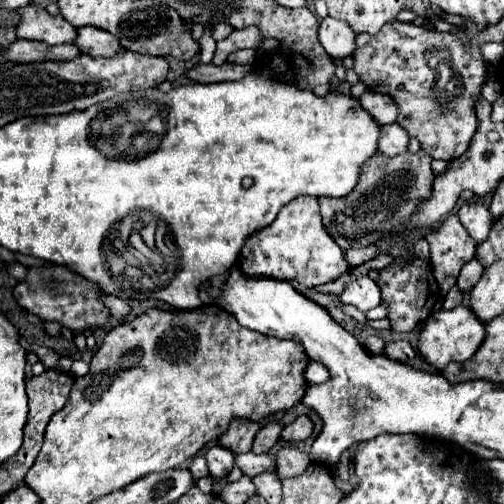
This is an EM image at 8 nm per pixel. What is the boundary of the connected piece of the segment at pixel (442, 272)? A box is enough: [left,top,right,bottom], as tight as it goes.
[427,214,477,294]

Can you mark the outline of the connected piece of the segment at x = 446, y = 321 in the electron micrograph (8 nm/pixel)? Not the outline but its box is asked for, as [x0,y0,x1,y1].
[417,306,485,370]

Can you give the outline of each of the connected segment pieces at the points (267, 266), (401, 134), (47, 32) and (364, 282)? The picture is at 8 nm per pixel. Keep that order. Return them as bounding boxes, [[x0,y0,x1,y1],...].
[[237,196,353,288],[377,124,409,156],[17,6,77,44],[341,276,381,312]]

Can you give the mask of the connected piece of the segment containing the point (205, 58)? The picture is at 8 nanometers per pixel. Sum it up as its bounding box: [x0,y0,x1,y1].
[199,26,215,64]

